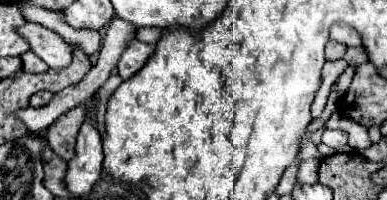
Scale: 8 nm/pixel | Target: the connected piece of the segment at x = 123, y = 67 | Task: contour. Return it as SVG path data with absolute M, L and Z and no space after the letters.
M131 40L125 54L121 56L117 68L119 68L119 76L123 80L131 78L135 72L139 72L143 68L143 64L147 62L147 58L153 54L153 46L151 44L145 44L145 42L139 42L139 40Z

